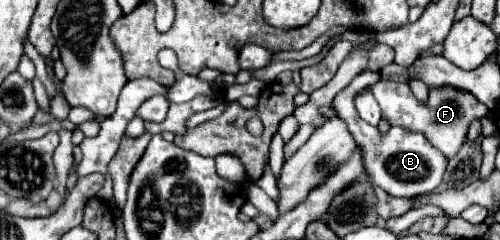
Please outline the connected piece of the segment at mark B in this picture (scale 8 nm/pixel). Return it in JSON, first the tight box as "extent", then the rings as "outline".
{"extent":[333,71,447,197],"outline":[[[363,71],[345,87],[345,91],[339,91],[333,99],[333,105],[335,105],[339,117],[345,109],[345,121],[347,121],[357,145],[361,145],[365,173],[371,177],[371,181],[377,187],[381,187],[385,193],[389,193],[393,197],[417,197],[421,193],[431,193],[441,183],[443,171],[447,167],[447,159],[441,153],[437,153],[437,149],[433,149],[429,145],[429,141],[425,141],[425,137],[421,137],[421,133],[411,133],[401,127],[391,127],[387,133],[381,133],[379,127],[365,123],[357,115],[353,99],[359,93],[359,89],[367,87],[375,79],[377,79],[375,71],[367,71],[367,73]]]}

